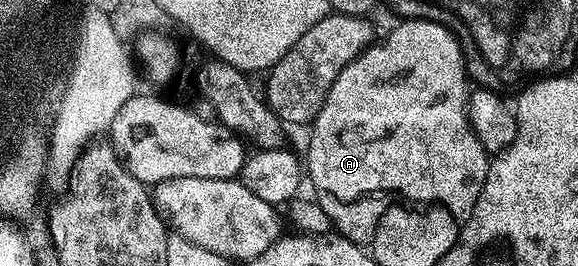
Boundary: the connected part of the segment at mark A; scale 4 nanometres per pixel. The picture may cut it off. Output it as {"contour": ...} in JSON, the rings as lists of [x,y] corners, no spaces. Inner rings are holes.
{"contour":[[[412,19],[402,20],[401,25],[397,25],[393,30],[390,31],[389,34],[386,35],[385,38],[380,41],[380,39],[374,40],[372,44],[369,44],[366,49],[362,50],[358,53],[357,57],[354,58],[353,61],[347,63],[346,66],[343,66],[339,71],[339,75],[336,79],[331,83],[331,87],[327,91],[327,95],[325,96],[325,102],[323,103],[323,107],[318,111],[317,117],[314,117],[311,122],[311,128],[313,130],[309,133],[309,150],[306,151],[305,155],[303,153],[303,161],[307,166],[307,181],[313,184],[313,189],[317,194],[315,194],[315,200],[318,204],[321,205],[323,211],[327,213],[332,221],[332,228],[336,230],[338,234],[342,237],[346,237],[348,240],[353,240],[356,245],[360,245],[362,247],[368,246],[370,242],[372,242],[373,236],[375,235],[375,227],[379,223],[379,219],[382,217],[384,213],[390,212],[391,205],[389,205],[389,201],[393,201],[396,197],[402,197],[402,202],[405,203],[416,203],[418,206],[424,207],[426,205],[442,205],[444,209],[447,211],[451,211],[451,215],[458,219],[464,219],[471,215],[471,211],[475,207],[475,203],[479,199],[479,195],[483,191],[483,183],[487,179],[487,171],[489,170],[489,163],[491,160],[490,154],[485,152],[485,148],[483,147],[483,143],[479,143],[479,139],[475,135],[475,131],[471,127],[471,123],[469,122],[469,94],[471,92],[471,82],[468,77],[465,76],[465,60],[463,59],[463,55],[461,54],[461,48],[459,47],[459,43],[454,39],[452,31],[450,29],[444,29],[442,25],[436,25],[435,23],[431,23],[430,21],[415,21]]]}

